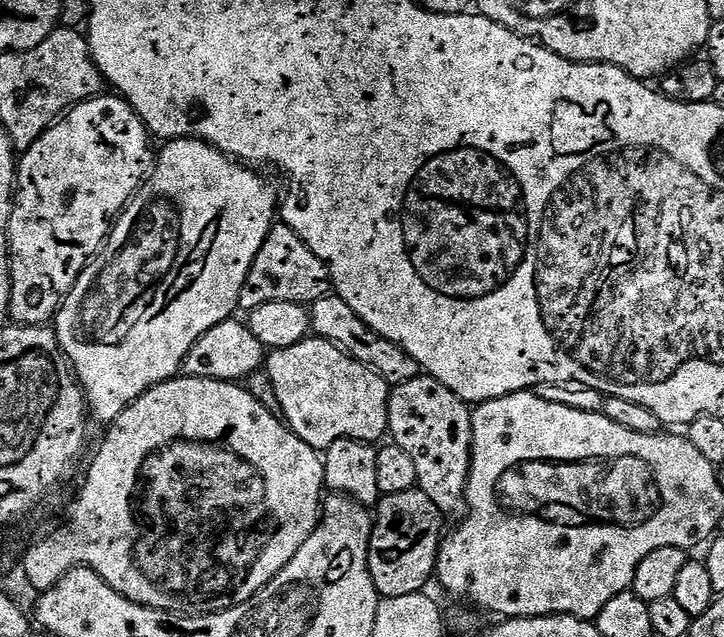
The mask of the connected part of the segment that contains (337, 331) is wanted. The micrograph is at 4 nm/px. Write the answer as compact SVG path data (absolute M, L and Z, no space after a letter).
M329 294L318 298L310 306L310 315L313 337L337 344L344 353L353 356L359 364L379 374L389 386L405 384L413 380L415 376L421 375L422 370L418 366L418 362L414 362L414 358L410 358L410 354L406 354L406 350L402 350L402 346L394 346L394 342L390 342L374 330L370 330L370 326L366 326L366 322L362 322L362 318L358 318L358 314L354 314L354 310L350 310L350 306L346 302L342 302L340 296Z

